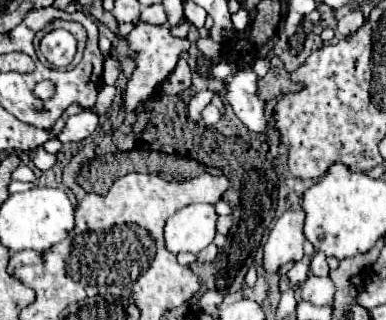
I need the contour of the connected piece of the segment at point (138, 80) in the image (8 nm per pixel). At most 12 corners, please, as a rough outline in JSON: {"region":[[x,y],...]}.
{"region":[[142,20],[126,36],[136,70],[126,110],[152,98],[190,40]]}

